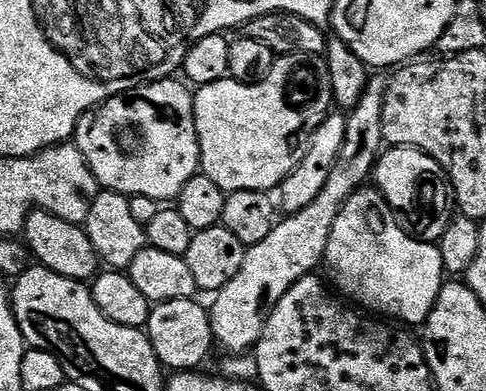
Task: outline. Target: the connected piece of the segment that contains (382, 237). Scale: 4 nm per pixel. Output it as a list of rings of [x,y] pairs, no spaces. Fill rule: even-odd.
[[[364,186],[356,190],[349,198],[349,202],[345,202],[341,214],[337,214],[337,222],[333,222],[333,234],[329,234],[325,264],[326,267],[331,267],[332,274],[339,279],[339,288],[348,301],[356,300],[351,302],[360,309],[383,318],[390,318],[403,326],[426,325],[427,315],[433,310],[437,294],[441,294],[445,283],[438,247],[434,243],[424,242],[409,234],[408,229],[403,227],[400,217],[374,186]]]

